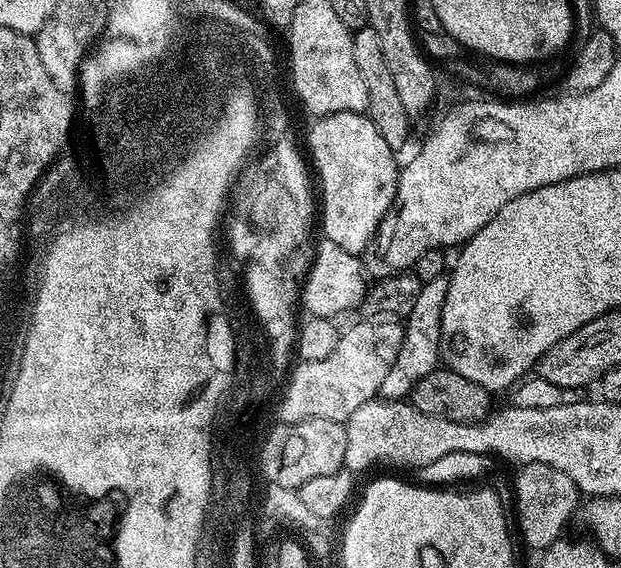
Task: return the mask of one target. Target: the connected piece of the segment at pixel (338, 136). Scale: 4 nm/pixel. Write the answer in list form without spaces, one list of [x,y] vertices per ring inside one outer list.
[[[341,112],[340,114],[328,114],[320,117],[311,126],[307,134],[307,146],[311,149],[310,161],[313,170],[319,173],[317,186],[323,189],[323,206],[321,202],[321,218],[323,214],[323,235],[326,241],[337,244],[337,248],[345,248],[345,252],[362,255],[375,237],[381,220],[389,212],[389,208],[395,199],[397,184],[399,183],[400,163],[395,163],[396,151],[385,144],[381,132],[371,123],[366,113],[354,114],[353,112]]]

